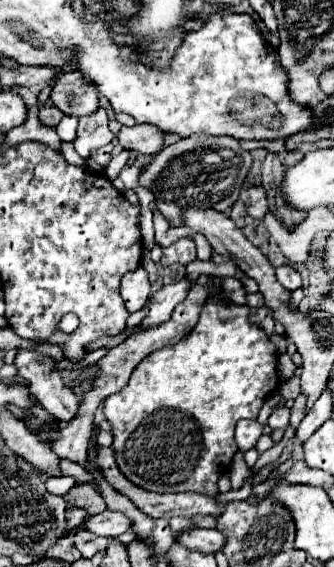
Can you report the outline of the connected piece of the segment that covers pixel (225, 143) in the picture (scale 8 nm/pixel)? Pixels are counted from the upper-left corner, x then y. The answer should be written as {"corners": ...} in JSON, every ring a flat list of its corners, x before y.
{"corners":[[194,134,166,146,142,172,140,184,150,188,156,198,178,204,180,208,214,208,224,212,230,208,246,182,252,168,250,150,242,150,236,138,214,138,206,134]]}

